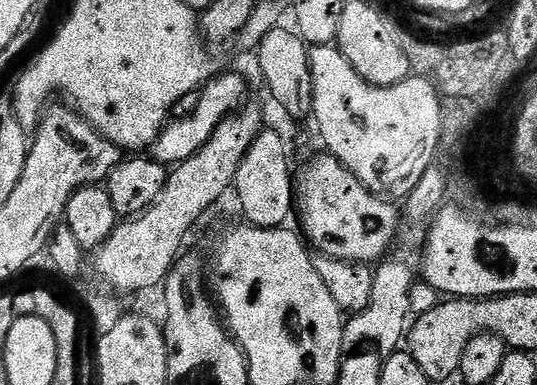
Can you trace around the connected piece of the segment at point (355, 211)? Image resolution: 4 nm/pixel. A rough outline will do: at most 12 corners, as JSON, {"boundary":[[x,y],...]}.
{"boundary":[[336,156],[296,175],[301,234],[317,254],[370,265],[399,208]]}

